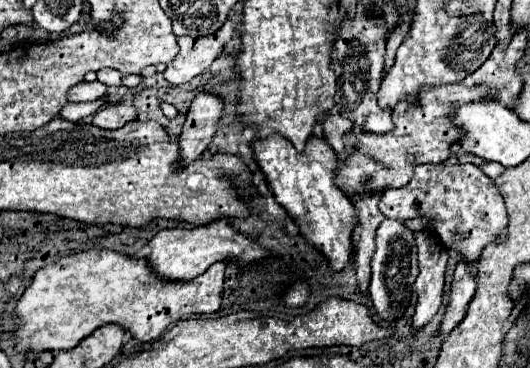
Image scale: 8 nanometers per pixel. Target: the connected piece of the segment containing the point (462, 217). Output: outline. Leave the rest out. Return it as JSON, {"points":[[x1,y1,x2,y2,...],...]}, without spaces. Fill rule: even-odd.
{"points":[[459,163,459,165,417,165,413,179,403,187,403,189,385,189,385,195,381,195,379,209,383,211,385,217,389,219,413,219,413,217,425,217,433,223,435,233,441,237,441,241,447,247,457,249,465,261,475,263,483,251,485,245,491,241,505,237,505,227,507,227,507,209,503,203,503,197,499,189,493,185,493,181,477,167,471,163]]}

